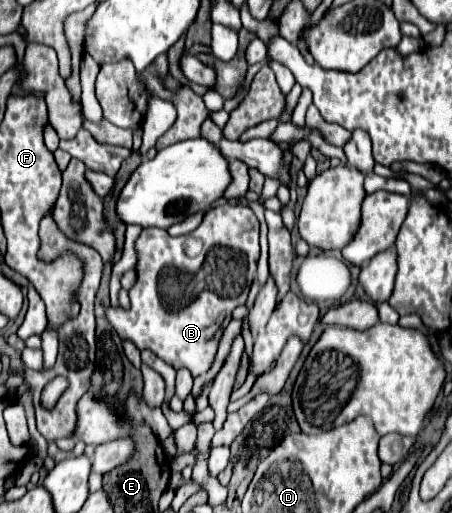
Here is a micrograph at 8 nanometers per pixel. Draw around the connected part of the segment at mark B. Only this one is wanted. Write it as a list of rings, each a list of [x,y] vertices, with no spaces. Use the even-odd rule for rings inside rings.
[[[220,204],[206,212],[202,224],[185,236],[172,237],[166,230],[160,228],[146,228],[134,242],[136,248],[136,282],[128,290],[130,308],[106,308],[108,324],[118,332],[122,340],[130,340],[138,350],[152,350],[160,360],[174,366],[174,370],[188,368],[192,378],[202,376],[210,370],[220,336],[228,322],[232,320],[232,312],[236,306],[244,304],[248,298],[250,282],[256,274],[256,264],[260,258],[260,244],[258,244],[258,218],[250,208],[244,206],[230,206]],[[180,274],[188,274],[186,280]],[[186,296],[196,296],[192,302],[186,304]]]

